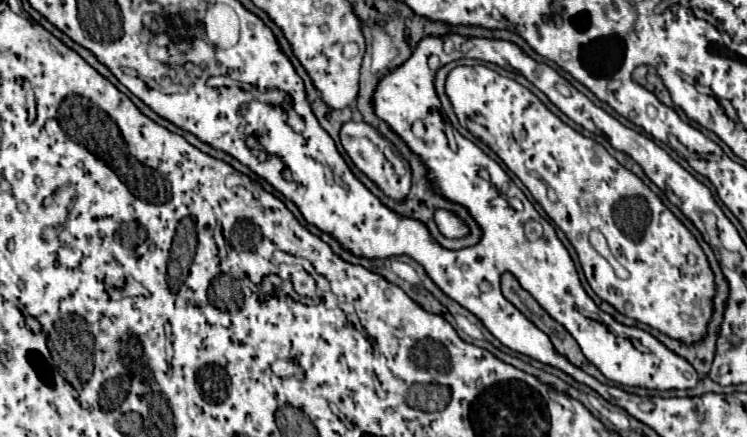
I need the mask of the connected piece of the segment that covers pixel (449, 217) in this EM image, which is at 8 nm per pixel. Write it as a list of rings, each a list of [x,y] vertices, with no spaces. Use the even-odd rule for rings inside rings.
[[[436,210],[434,219],[440,232],[448,238],[460,238],[468,234],[468,228],[454,214],[446,210]]]

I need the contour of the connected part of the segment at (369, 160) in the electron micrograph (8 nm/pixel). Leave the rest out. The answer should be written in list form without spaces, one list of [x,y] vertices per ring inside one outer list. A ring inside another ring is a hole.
[[[346,122],[342,124],[342,130],[340,130],[340,142],[346,150],[346,154],[350,156],[350,160],[354,162],[354,166],[358,170],[362,170],[388,198],[392,200],[398,200],[402,202],[406,196],[408,196],[408,186],[410,186],[410,172],[404,174],[404,176],[396,176],[390,162],[384,158],[384,148],[388,146],[388,140],[384,140],[374,128],[370,128],[368,124],[360,124],[360,122]]]

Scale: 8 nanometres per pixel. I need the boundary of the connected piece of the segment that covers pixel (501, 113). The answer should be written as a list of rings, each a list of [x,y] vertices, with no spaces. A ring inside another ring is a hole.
[[[456,66],[446,78],[446,96],[460,126],[470,130],[500,156],[508,170],[522,180],[534,200],[544,208],[548,218],[552,218],[566,234],[596,296],[612,304],[620,314],[656,328],[658,332],[688,346],[706,338],[716,296],[716,280],[710,262],[692,232],[636,174],[612,158],[602,144],[564,124],[528,88],[486,66]],[[546,186],[556,192],[556,202],[548,200]]]

